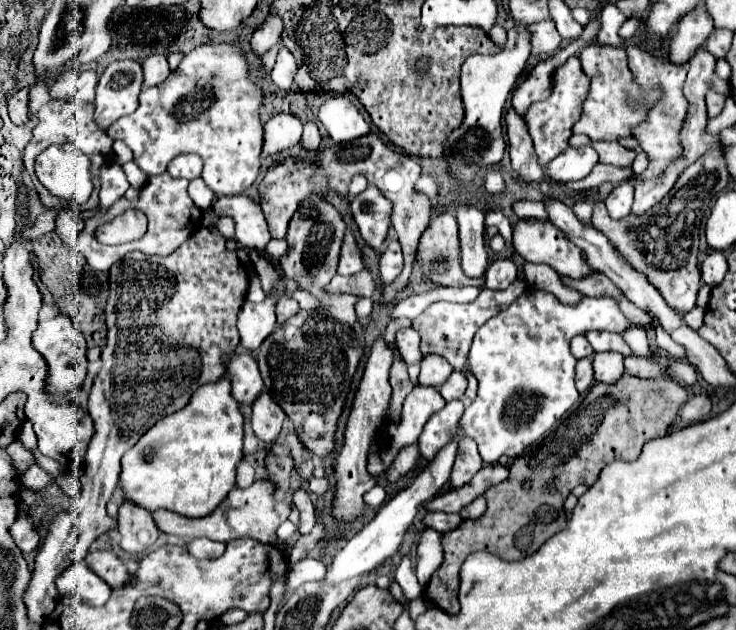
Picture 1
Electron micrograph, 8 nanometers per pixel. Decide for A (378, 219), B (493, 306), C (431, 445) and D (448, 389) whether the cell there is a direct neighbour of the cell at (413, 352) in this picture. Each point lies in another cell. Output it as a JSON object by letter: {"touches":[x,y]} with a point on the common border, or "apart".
{"A":"apart","B":{"touches":[420,339]},"C":"apart","D":"apart"}

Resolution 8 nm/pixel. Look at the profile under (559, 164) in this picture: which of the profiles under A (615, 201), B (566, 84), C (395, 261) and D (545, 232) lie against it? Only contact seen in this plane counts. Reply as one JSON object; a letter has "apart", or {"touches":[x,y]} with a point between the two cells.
{"A":"apart","B":{"touches":[555,156]},"C":"apart","D":"apart"}

